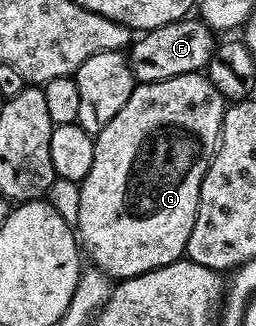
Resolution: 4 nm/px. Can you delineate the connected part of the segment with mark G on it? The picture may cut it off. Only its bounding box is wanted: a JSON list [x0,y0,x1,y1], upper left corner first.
[77,72,225,279]

